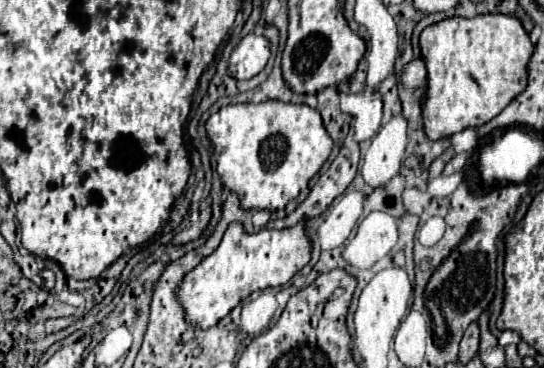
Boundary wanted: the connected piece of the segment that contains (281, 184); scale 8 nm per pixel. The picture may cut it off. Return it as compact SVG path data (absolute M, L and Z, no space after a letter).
M276 100L222 106L208 118L206 134L218 156L220 182L238 196L244 210L282 210L302 188L308 188L310 178L328 160L334 144L318 110Z

